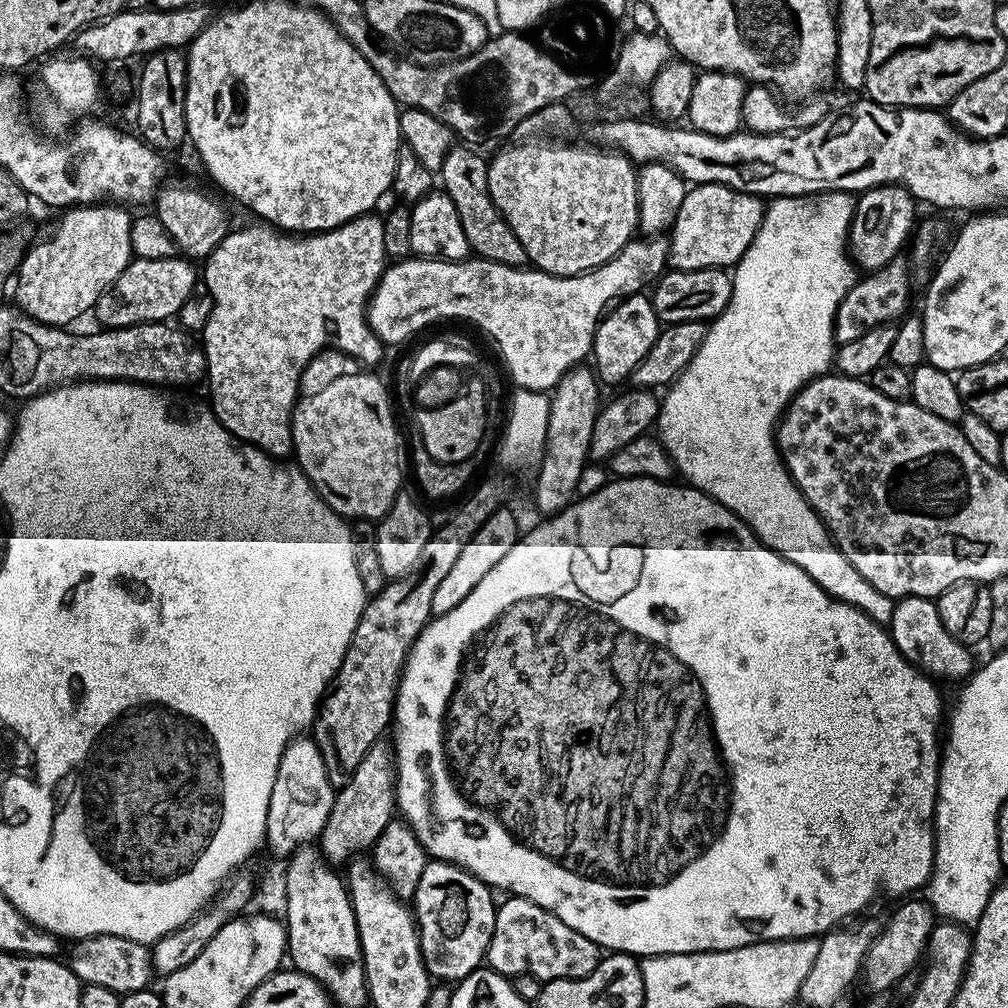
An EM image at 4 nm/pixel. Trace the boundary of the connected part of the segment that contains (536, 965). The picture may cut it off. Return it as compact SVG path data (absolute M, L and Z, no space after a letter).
M512 896L505 900L508 901L505 904L501 903L496 910L494 934L490 938L486 957L487 967L509 978L532 975L536 982L543 982L562 978L581 980L583 976L590 974L600 965L602 949L600 945L590 942L590 938L586 938L586 934L578 934L578 930L570 930L570 926L566 926L566 922L562 922L562 918L558 918L550 910L546 910L526 898Z

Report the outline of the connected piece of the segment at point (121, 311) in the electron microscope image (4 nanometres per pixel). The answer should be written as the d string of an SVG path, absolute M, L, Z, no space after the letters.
M177 254L170 258L150 258L149 260L133 259L131 264L126 266L126 270L117 280L112 283L112 287L101 296L100 301L95 306L94 316L101 320L105 329L109 328L129 328L135 324L154 324L157 322L168 322L182 310L182 302L190 298L190 294L195 290L198 283L198 268L191 259Z

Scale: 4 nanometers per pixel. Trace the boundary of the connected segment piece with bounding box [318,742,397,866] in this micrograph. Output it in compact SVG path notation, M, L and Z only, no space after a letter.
M377 742L368 751L366 758L358 762L354 778L350 778L350 782L337 791L326 826L318 837L319 851L329 865L347 865L357 854L367 853L371 849L378 834L382 834L382 830L386 830L386 826L394 819L396 811L394 752L387 743Z

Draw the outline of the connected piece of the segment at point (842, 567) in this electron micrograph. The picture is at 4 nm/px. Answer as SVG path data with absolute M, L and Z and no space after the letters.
M826 192L815 196L778 196L765 207L762 222L758 226L746 254L742 254L742 258L735 264L734 271L731 273L732 297L727 310L707 325L702 346L698 346L698 350L686 366L686 370L682 370L679 378L673 380L667 391L663 393L658 417L658 429L660 428L658 438L670 454L675 471L679 475L681 472L685 476L683 479L691 487L711 496L723 508L730 509L739 520L744 521L752 529L752 533L767 548L773 548L782 558L786 558L790 562L794 562L794 566L806 570L806 574L810 574L810 578L814 578L814 582L818 582L818 586L822 586L822 590L829 592L834 599L846 602L855 608L861 608L871 620L888 626L892 622L893 597L874 590L874 586L870 586L870 582L866 582L866 578L862 578L862 574L858 574L858 570L854 570L854 566L850 566L850 562L846 562L846 554L842 554L842 550L838 550L838 546L832 541L832 535L829 534L816 511L808 505L806 498L793 482L792 475L788 473L788 467L780 459L780 450L776 447L775 437L780 417L784 415L784 409L796 397L797 392L815 380L817 376L825 375L833 367L834 349L837 347L834 334L836 311L844 295L852 289L858 279L858 268L850 255L852 215L856 213L856 201L857 197L850 192Z

